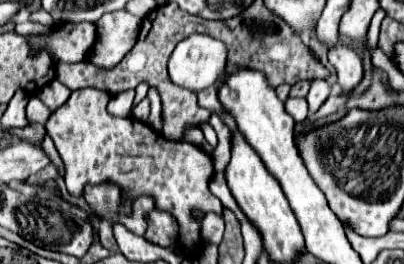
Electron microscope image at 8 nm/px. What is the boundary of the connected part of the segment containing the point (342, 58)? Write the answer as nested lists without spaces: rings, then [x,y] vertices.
[[[334,44],[328,48],[328,60],[336,68],[336,84],[348,92],[356,88],[356,84],[362,80],[362,58],[352,48],[344,44]]]

